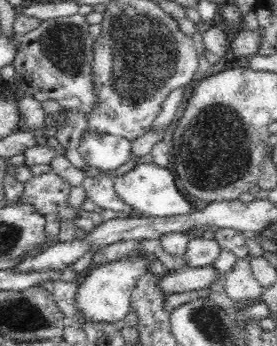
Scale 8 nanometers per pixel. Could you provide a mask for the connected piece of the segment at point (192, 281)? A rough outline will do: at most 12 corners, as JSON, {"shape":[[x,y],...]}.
{"shape":[[213,264],[183,268],[159,279],[162,293],[208,290],[223,281]]}

